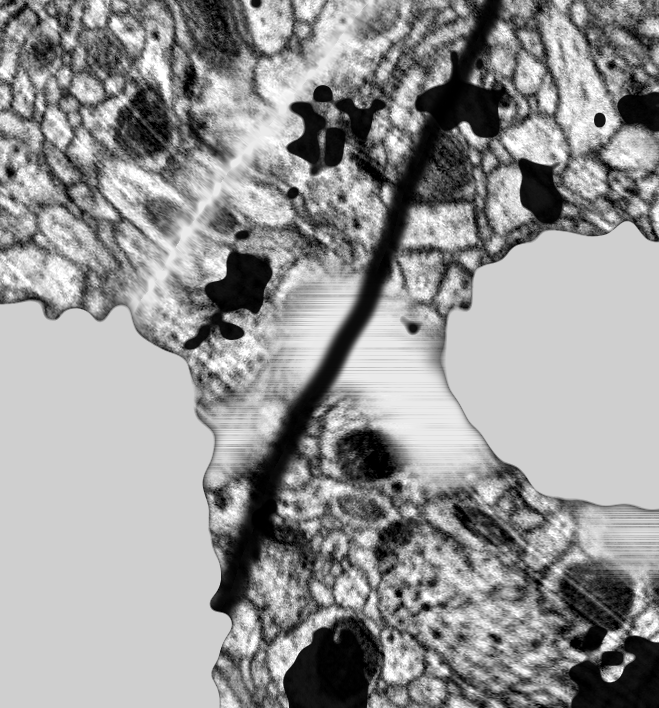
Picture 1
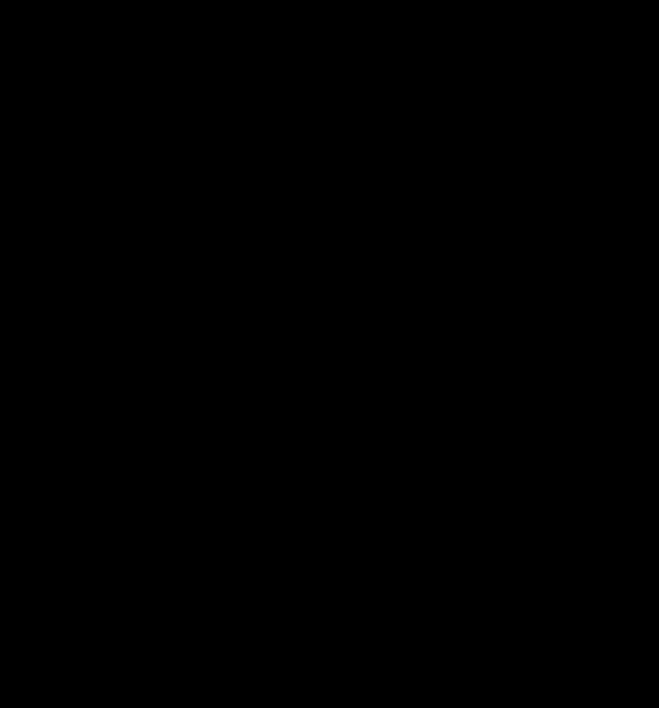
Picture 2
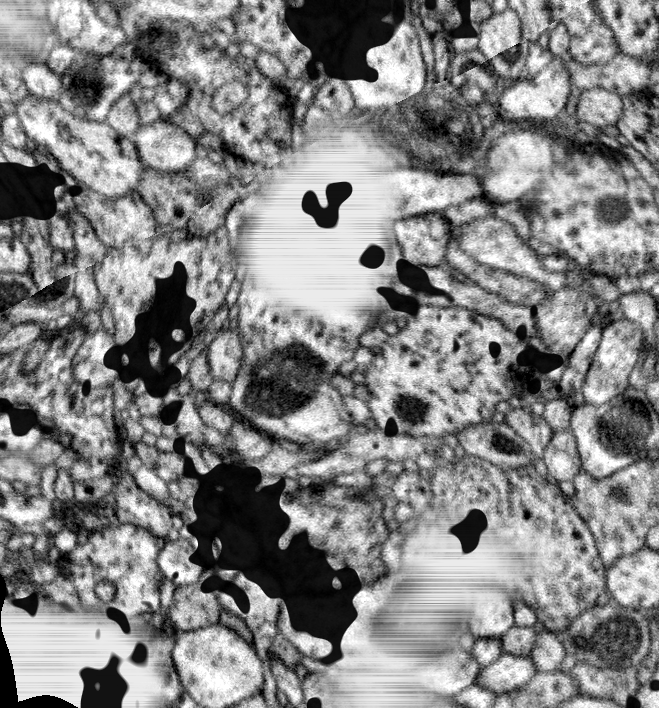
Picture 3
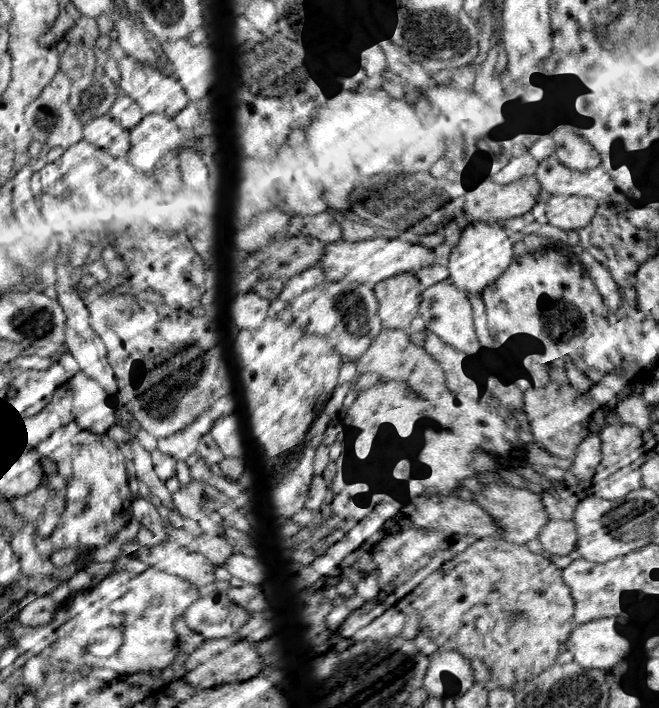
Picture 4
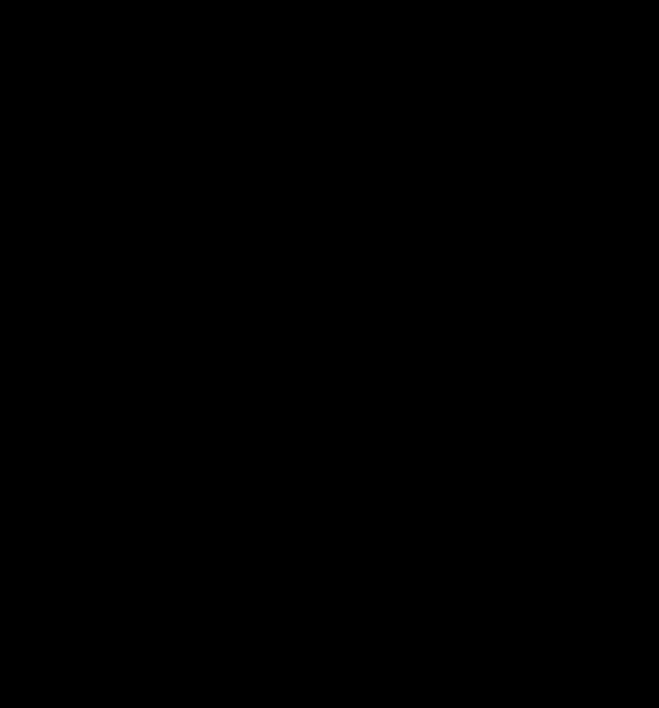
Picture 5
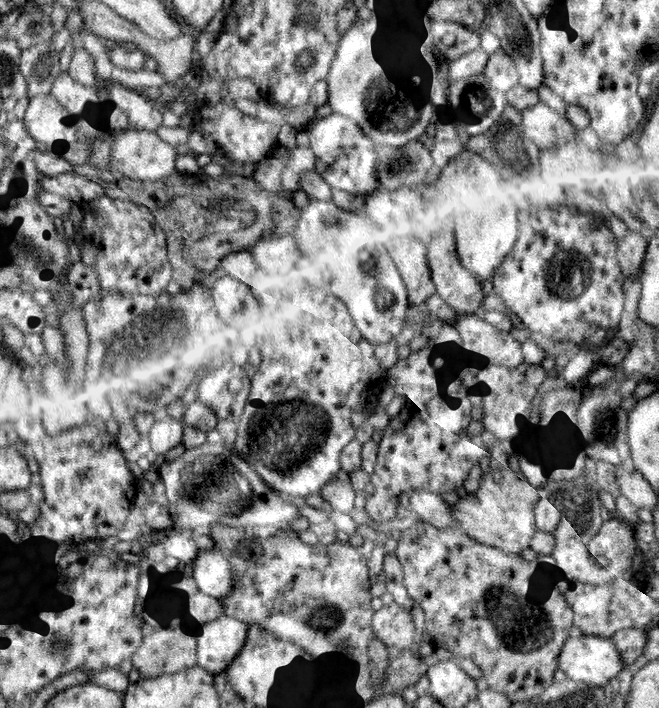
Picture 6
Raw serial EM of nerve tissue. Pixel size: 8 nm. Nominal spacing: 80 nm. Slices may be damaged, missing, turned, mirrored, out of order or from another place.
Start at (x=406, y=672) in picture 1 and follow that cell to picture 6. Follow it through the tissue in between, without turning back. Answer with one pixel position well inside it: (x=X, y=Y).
(x=451, y=686)

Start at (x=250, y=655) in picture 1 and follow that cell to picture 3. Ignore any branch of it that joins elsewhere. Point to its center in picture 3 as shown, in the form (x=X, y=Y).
(x=255, y=598)

